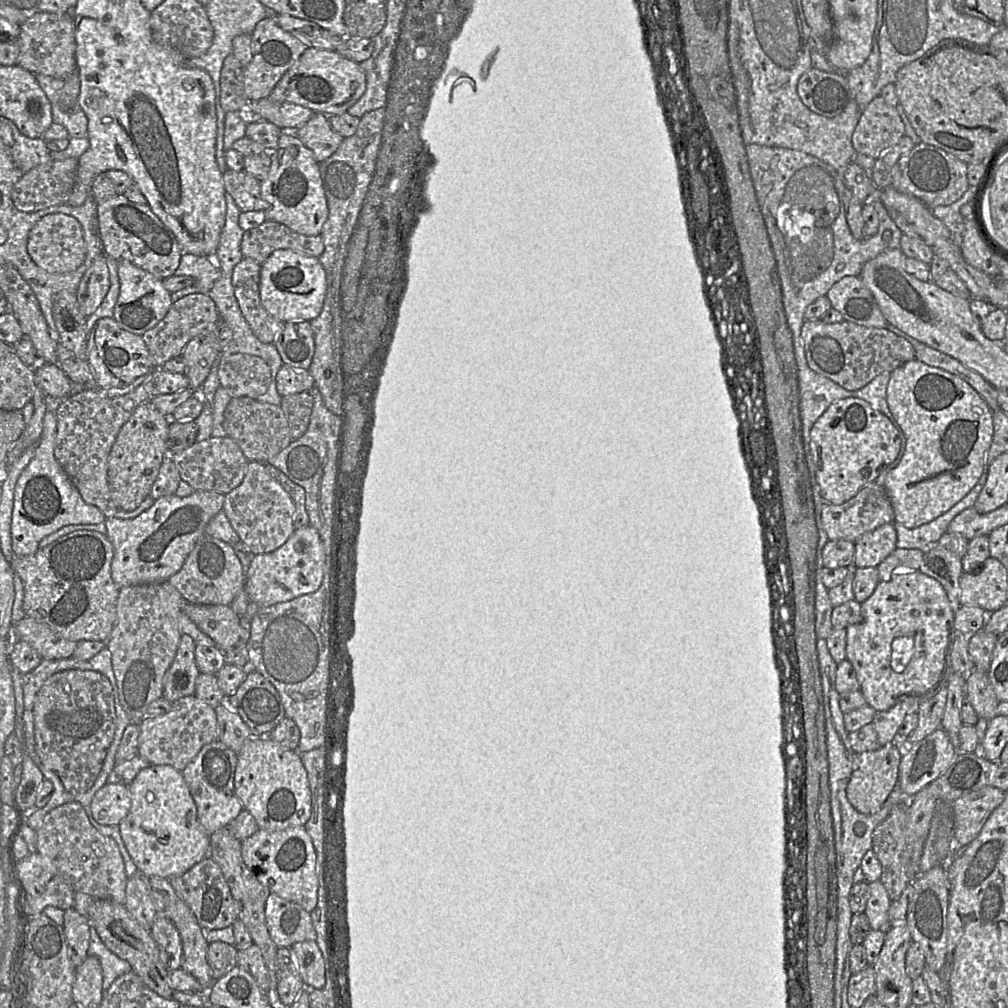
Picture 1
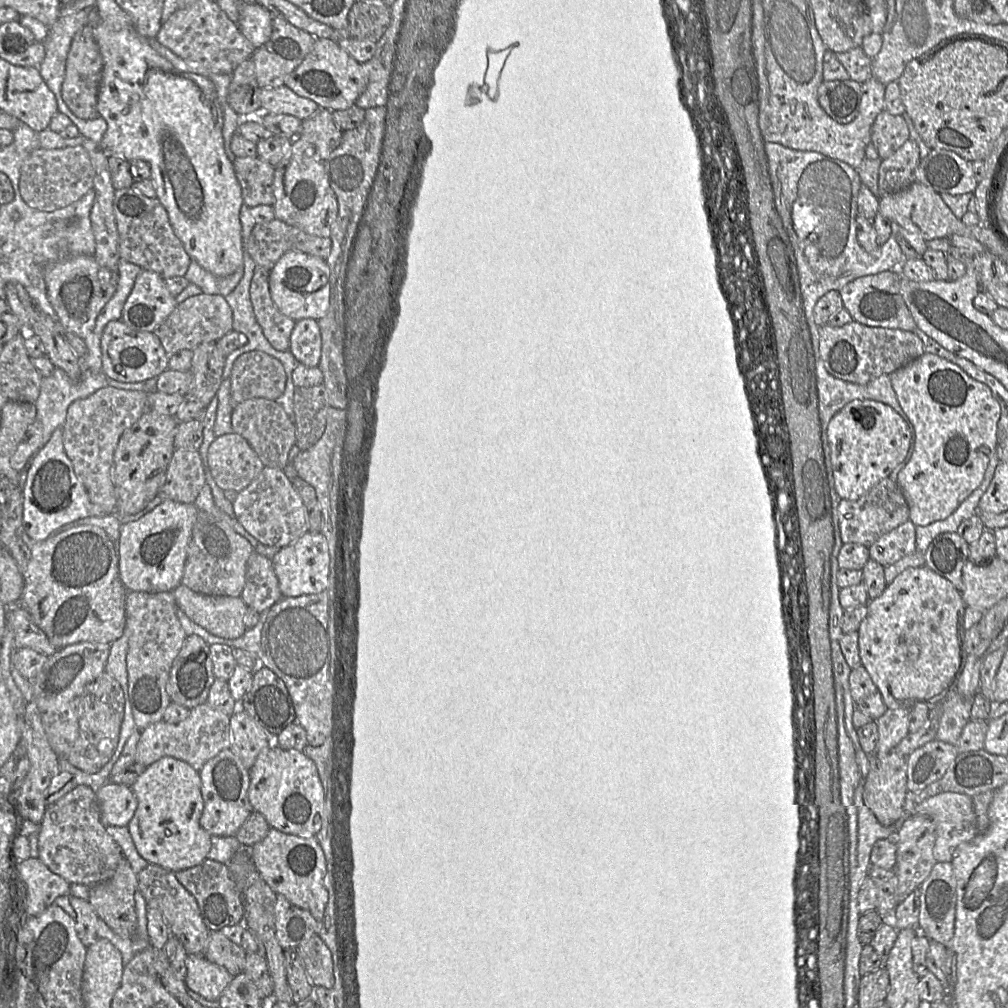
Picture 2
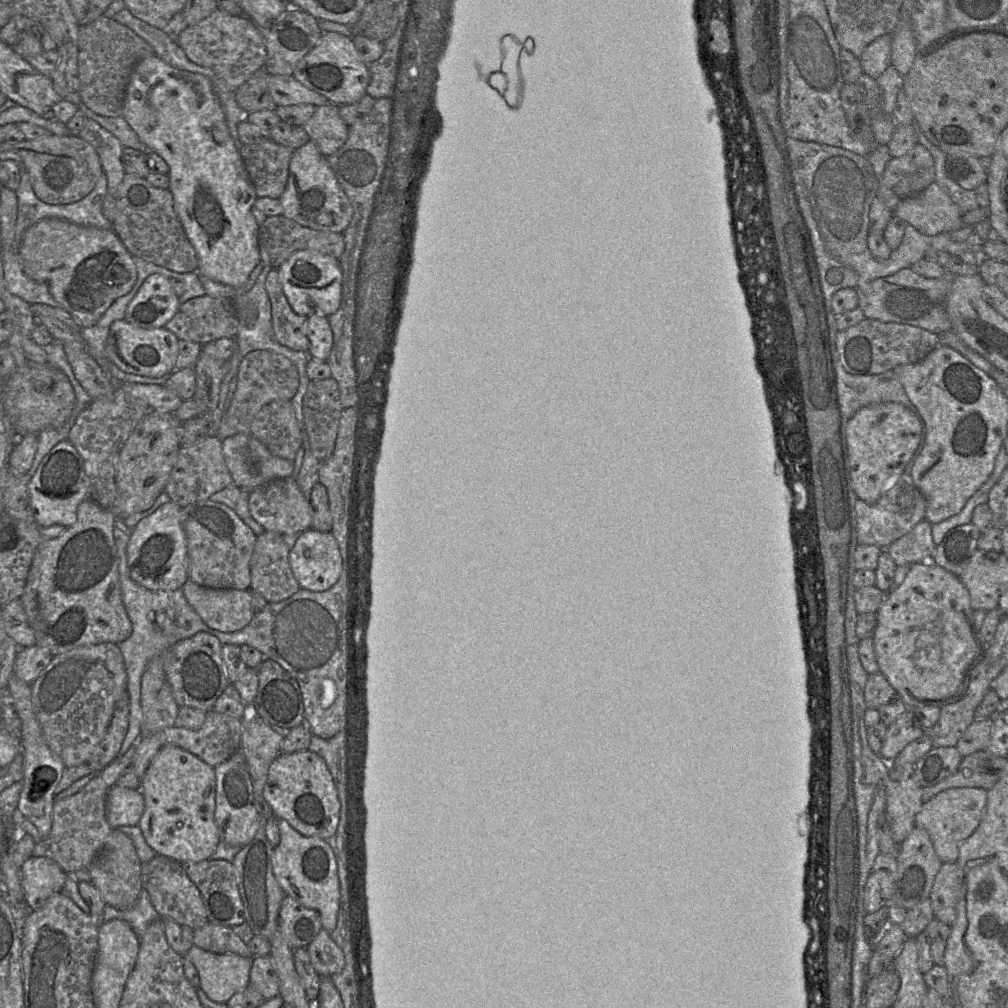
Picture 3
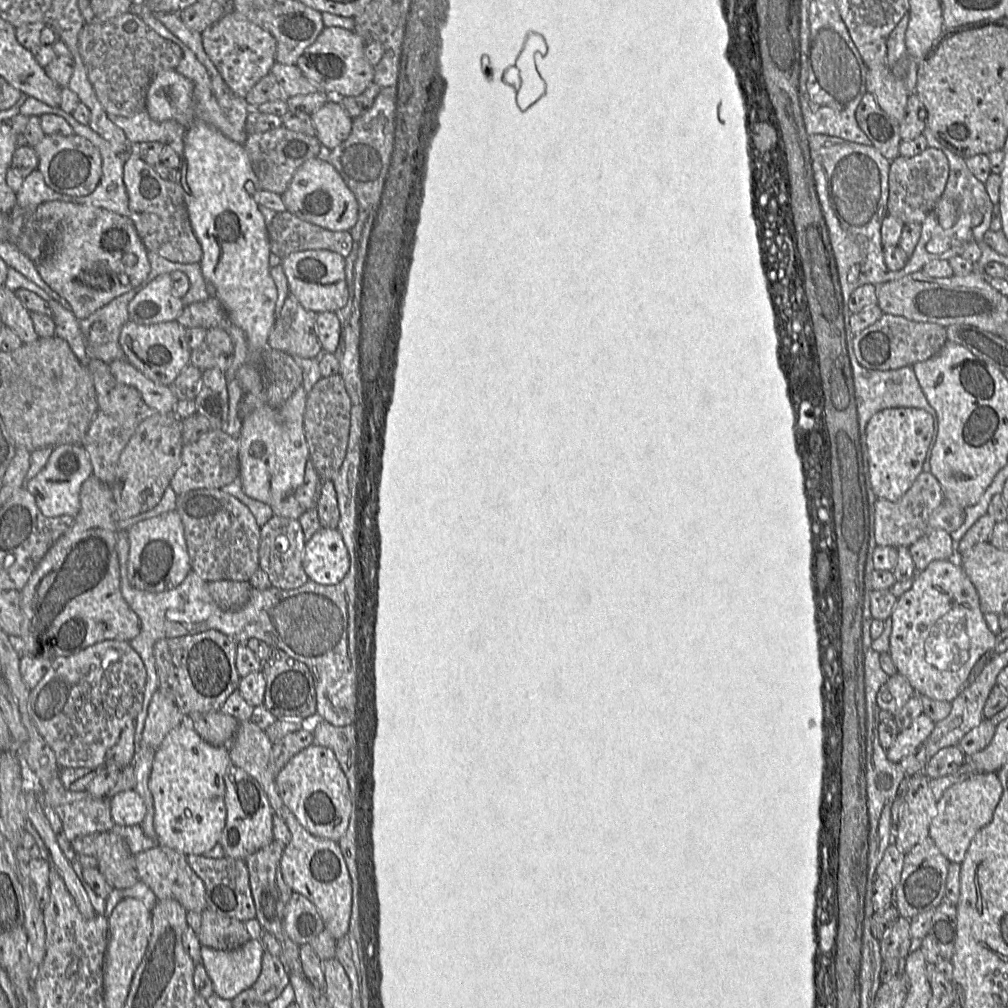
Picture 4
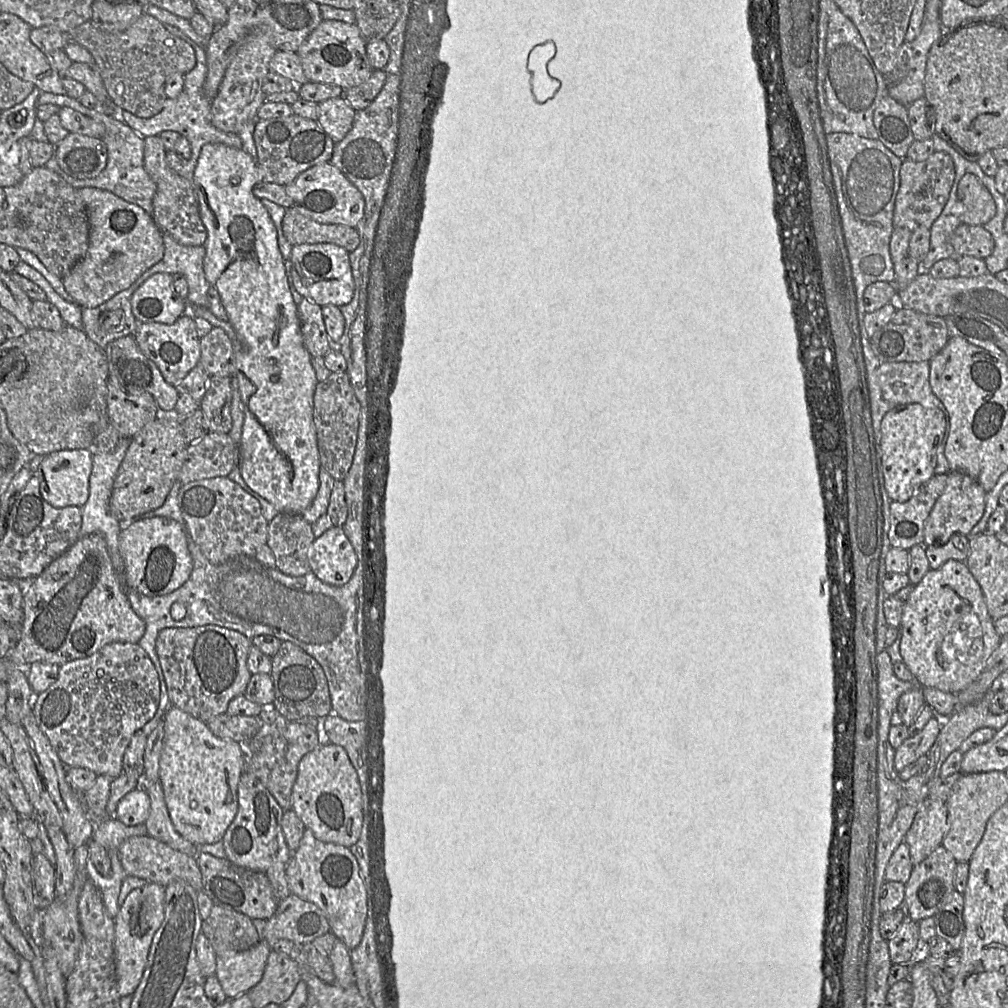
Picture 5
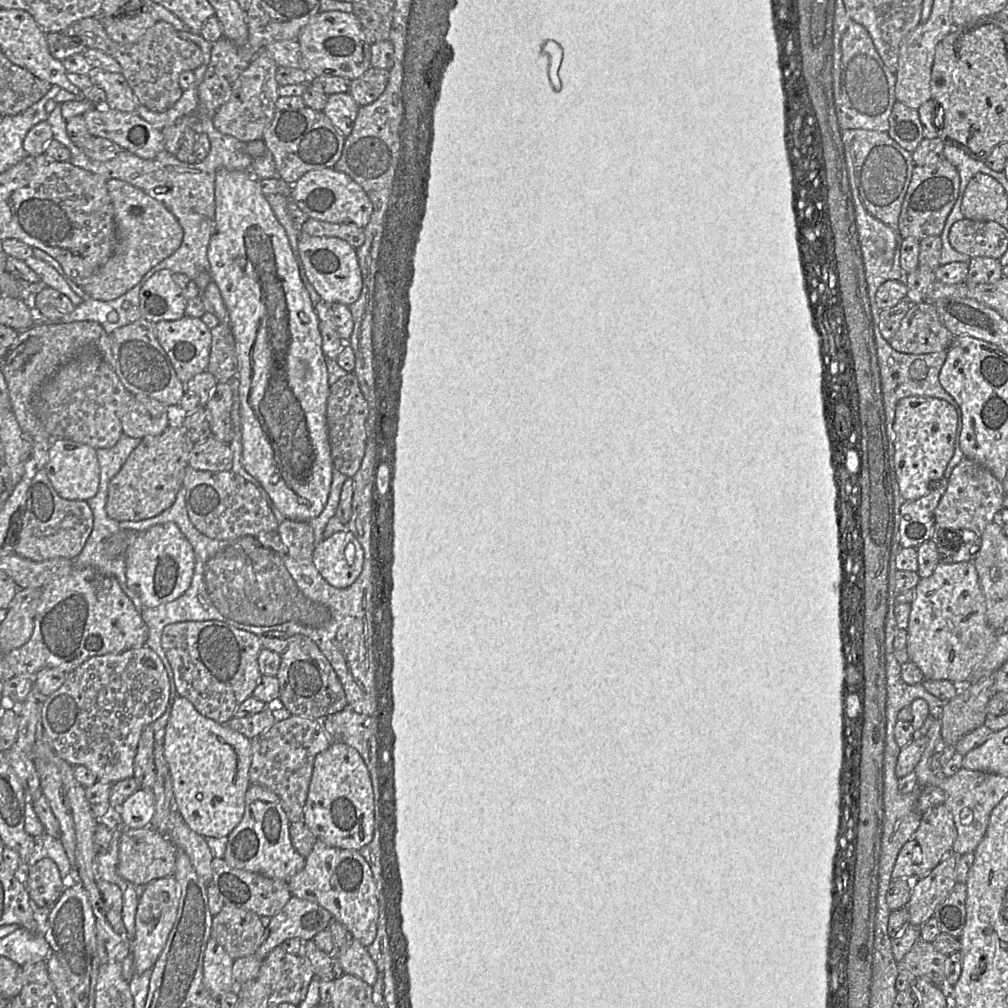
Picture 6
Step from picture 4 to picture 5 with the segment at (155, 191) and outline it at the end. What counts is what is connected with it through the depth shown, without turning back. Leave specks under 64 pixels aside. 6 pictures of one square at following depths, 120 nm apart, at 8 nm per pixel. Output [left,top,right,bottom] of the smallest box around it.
[144,136,207,245]

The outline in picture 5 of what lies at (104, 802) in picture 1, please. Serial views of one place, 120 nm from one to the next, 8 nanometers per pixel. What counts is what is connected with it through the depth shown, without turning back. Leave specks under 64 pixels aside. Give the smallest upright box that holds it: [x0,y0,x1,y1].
[114,788,149,826]

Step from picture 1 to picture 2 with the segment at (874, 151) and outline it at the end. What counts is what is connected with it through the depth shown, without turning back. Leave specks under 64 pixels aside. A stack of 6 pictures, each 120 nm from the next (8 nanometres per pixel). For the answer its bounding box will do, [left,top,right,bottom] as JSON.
[870,111,909,160]

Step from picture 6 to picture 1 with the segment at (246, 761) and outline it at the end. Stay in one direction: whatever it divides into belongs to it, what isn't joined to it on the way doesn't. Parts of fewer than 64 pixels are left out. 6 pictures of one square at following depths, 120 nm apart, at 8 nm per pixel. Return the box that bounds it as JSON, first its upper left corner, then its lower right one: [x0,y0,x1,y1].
[120,765,209,878]

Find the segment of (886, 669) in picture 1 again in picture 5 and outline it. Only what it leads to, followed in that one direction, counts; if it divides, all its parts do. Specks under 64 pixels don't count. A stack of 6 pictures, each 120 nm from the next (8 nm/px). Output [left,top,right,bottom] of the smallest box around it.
[899,560,1001,694]

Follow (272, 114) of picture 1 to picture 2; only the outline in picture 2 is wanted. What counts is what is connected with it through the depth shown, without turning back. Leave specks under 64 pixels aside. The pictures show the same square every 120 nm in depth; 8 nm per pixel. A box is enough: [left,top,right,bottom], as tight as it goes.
[261,84,320,120]

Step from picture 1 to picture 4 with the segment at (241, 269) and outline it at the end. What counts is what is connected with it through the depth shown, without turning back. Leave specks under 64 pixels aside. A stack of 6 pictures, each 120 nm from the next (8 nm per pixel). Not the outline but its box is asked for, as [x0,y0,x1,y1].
[268,291,323,358]

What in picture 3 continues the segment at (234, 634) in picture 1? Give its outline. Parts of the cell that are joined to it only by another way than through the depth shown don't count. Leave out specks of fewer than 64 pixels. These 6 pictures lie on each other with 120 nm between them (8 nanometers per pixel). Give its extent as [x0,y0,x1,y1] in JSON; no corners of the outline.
[181,580,254,632]

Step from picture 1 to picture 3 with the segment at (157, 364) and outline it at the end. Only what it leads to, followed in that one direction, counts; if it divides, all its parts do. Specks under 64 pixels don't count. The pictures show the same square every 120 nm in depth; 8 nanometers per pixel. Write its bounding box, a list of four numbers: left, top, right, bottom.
[164,294,239,345]

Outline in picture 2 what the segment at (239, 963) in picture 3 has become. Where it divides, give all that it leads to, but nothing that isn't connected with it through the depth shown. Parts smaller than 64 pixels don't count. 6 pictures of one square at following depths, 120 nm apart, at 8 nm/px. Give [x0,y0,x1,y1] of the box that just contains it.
[185,955,233,1000]

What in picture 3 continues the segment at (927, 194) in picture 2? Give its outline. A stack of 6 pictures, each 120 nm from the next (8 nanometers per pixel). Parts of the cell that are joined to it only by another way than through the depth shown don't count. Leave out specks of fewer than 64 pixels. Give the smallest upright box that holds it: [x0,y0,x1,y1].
[893,182,963,236]

